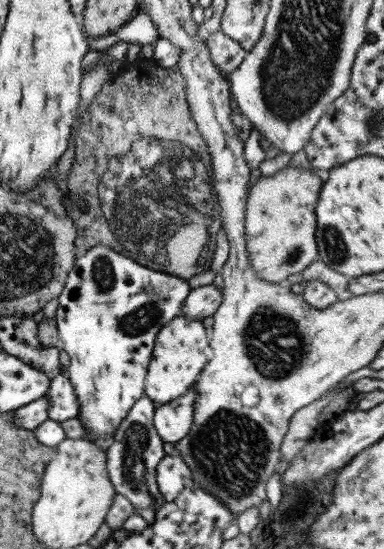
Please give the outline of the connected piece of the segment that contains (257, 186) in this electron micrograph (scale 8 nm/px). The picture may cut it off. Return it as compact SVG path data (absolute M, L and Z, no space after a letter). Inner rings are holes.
M286 166L273 174L265 174L247 191L244 214L244 240L248 259L255 274L270 283L285 283L292 273L300 273L317 257L315 244L316 216L314 206L319 198L323 173L293 166Z

